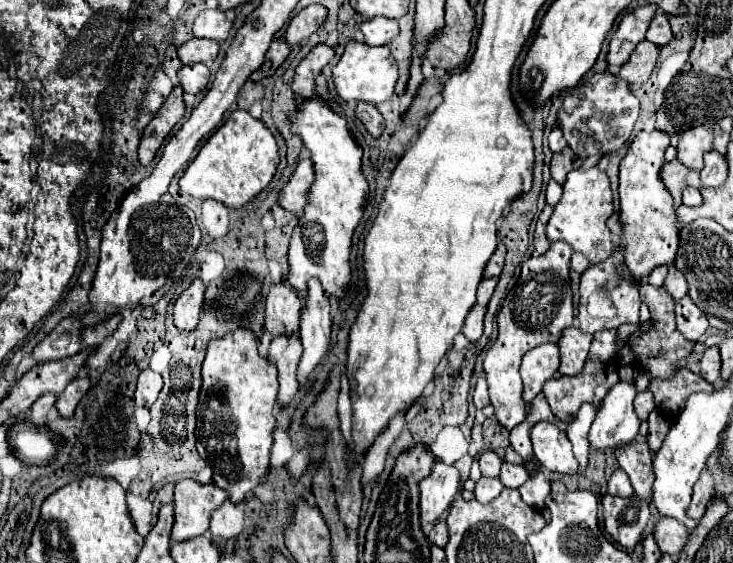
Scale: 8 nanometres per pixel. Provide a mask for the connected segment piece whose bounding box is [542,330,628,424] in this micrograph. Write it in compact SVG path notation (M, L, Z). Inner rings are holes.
M602 330L594 334L590 352L588 352L588 362L584 364L582 372L578 376L562 376L562 378L552 378L544 384L542 392L546 396L546 402L550 404L552 414L560 420L570 424L576 418L578 408L588 402L594 404L596 408L602 404L606 392L610 390L612 384L618 382L618 358L616 358L616 344L618 342L628 342L628 340L618 340L618 332L616 330Z

